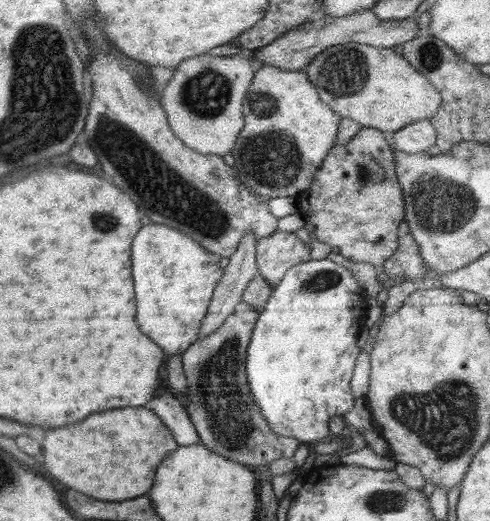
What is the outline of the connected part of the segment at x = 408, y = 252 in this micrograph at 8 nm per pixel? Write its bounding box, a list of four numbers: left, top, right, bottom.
[384,222,427,281]

